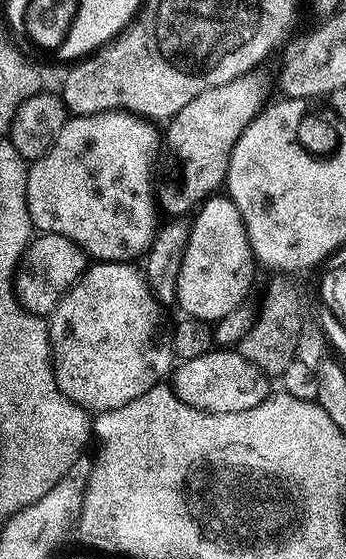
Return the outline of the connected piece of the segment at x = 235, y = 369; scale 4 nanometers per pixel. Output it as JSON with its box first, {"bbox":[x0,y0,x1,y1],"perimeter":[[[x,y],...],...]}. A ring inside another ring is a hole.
{"bbox":[171,349,270,413],"perimeter":[[[211,349],[205,355],[178,362],[171,375],[173,391],[183,402],[211,413],[239,413],[243,409],[255,409],[255,405],[269,398],[269,383],[270,376],[251,365],[251,361],[247,361],[237,349]]]}

